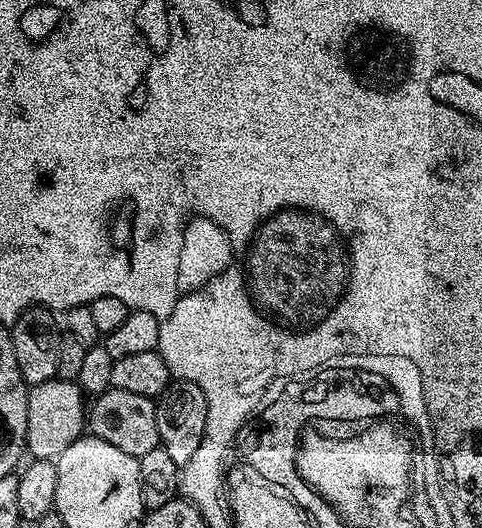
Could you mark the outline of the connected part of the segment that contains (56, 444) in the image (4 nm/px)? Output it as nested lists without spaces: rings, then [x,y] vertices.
[[[56,377],[29,390],[25,444],[33,458],[55,460],[73,441],[82,437],[86,426],[87,398],[76,381]]]

